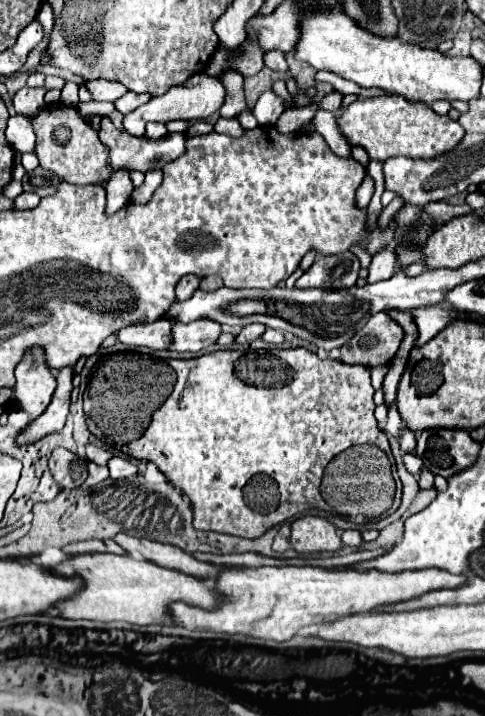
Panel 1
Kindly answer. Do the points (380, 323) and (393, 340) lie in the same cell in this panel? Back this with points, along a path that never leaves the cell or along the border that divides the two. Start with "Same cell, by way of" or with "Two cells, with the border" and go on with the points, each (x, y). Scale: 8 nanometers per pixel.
Same cell, by way of (386, 332)

